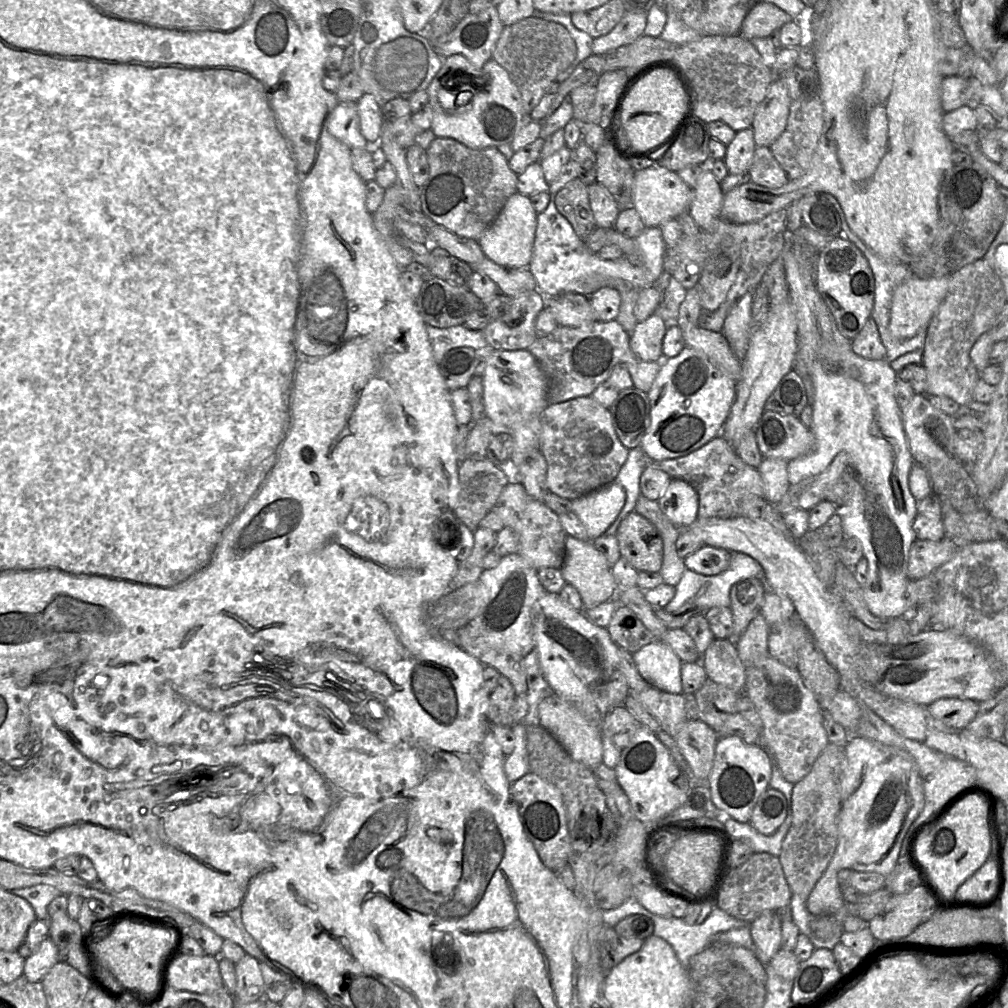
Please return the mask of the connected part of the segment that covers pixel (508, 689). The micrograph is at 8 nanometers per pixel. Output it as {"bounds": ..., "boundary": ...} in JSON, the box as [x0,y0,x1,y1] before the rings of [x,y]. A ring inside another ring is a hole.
{"bounds":[488,675,517,727],"boundary":[[[501,675],[490,694],[488,718],[492,724],[511,727],[515,724],[512,709],[517,695],[507,677]]]}

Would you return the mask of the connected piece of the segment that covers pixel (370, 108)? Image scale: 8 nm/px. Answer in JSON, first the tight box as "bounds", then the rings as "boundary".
{"bounds":[356,94,383,146],"boundary":[[[363,94],[356,102],[361,135],[370,144],[377,146],[381,137],[383,116],[380,105],[371,94]]]}

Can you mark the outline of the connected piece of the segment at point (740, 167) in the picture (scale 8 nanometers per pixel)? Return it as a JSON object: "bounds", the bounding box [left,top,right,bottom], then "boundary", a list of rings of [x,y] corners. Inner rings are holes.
{"bounds":[723,128,756,173],"boundary":[[[751,128],[736,132],[733,140],[726,146],[726,154],[723,159],[728,173],[748,173],[756,147]]]}

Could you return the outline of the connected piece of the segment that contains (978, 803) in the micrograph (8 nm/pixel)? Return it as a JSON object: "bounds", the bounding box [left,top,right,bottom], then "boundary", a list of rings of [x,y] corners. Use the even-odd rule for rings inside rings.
{"bounds":[913,795,989,906],"boundary":[[[979,795],[967,796],[925,829],[913,844],[913,855],[942,906],[951,903],[958,887],[985,863],[989,852],[986,805]]]}

